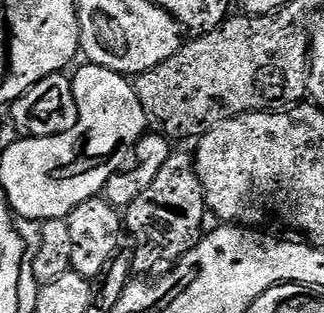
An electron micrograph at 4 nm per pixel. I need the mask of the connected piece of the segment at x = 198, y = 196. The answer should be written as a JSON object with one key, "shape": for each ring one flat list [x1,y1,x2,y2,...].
{"shape":[[174,150,167,165,163,165,155,181,151,181,151,189,135,197,135,201,124,208,124,230,133,234,132,270,141,277,160,277,167,274,201,240,207,227,205,215,207,216,205,194,193,167,193,155]]}

